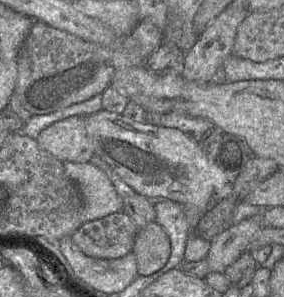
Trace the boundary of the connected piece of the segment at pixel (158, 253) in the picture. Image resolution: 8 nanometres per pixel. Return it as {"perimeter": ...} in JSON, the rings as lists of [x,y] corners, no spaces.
{"perimeter":[[[156,222],[138,229],[132,252],[136,257],[137,275],[149,276],[164,267],[170,258],[170,239]]]}

